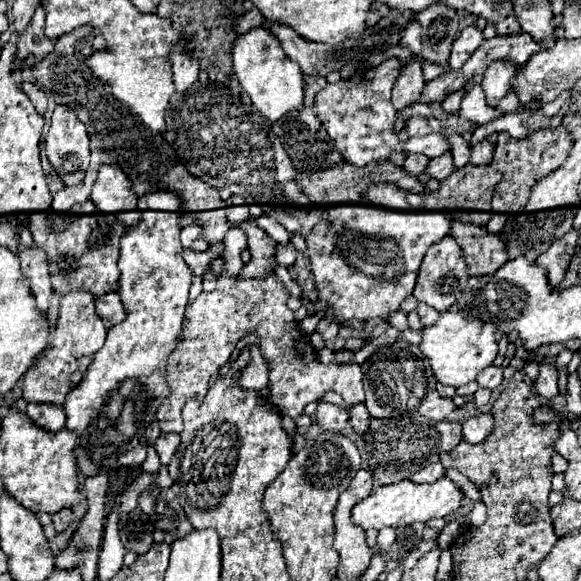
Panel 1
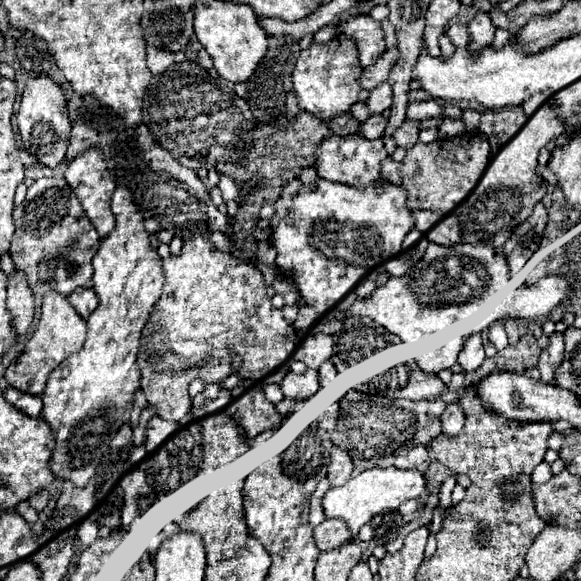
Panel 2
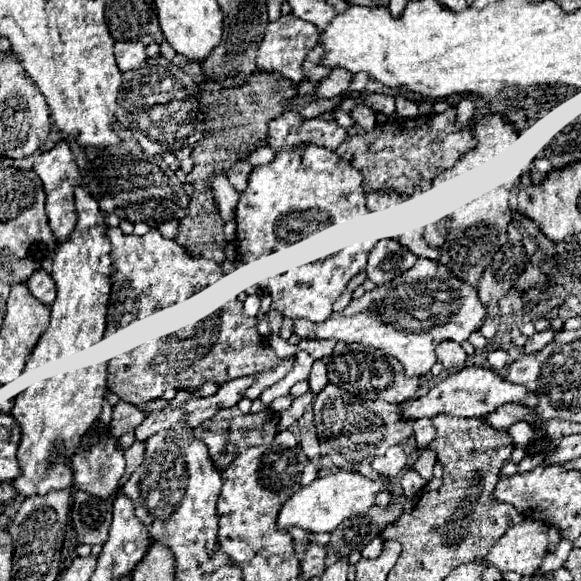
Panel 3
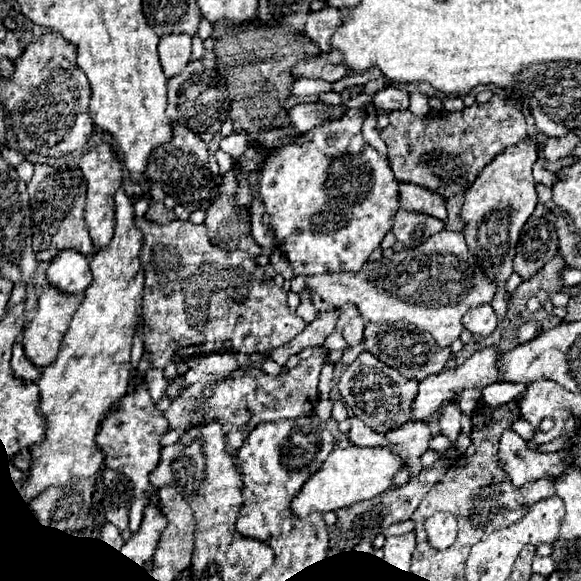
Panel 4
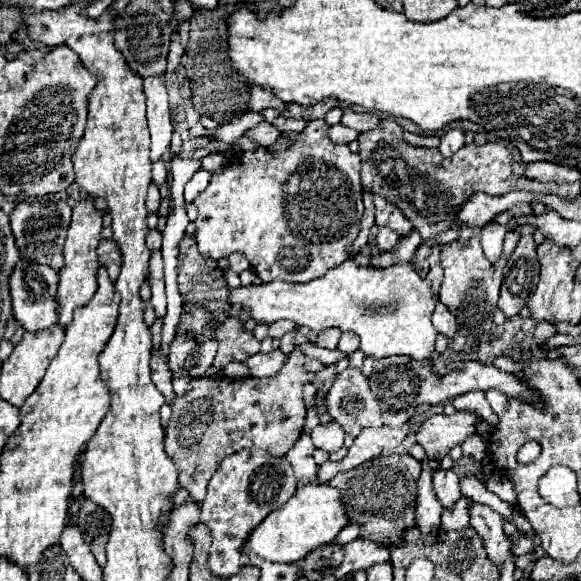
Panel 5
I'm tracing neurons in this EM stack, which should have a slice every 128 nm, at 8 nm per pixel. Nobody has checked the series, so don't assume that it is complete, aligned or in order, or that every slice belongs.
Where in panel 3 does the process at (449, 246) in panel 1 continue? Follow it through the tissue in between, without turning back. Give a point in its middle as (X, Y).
(390, 261)

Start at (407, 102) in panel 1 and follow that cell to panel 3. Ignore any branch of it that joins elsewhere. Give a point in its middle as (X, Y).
(307, 7)

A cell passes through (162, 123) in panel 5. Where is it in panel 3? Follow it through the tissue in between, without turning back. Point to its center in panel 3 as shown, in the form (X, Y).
(129, 54)

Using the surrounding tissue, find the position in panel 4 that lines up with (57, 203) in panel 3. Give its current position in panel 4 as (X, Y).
(102, 194)

